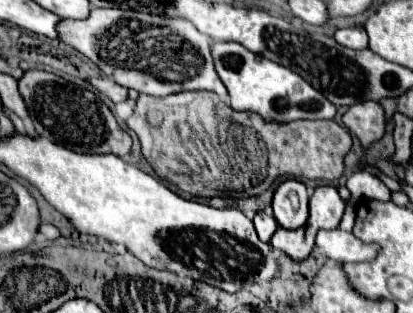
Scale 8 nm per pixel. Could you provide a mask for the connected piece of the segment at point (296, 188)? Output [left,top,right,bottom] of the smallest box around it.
[272,180,308,230]

